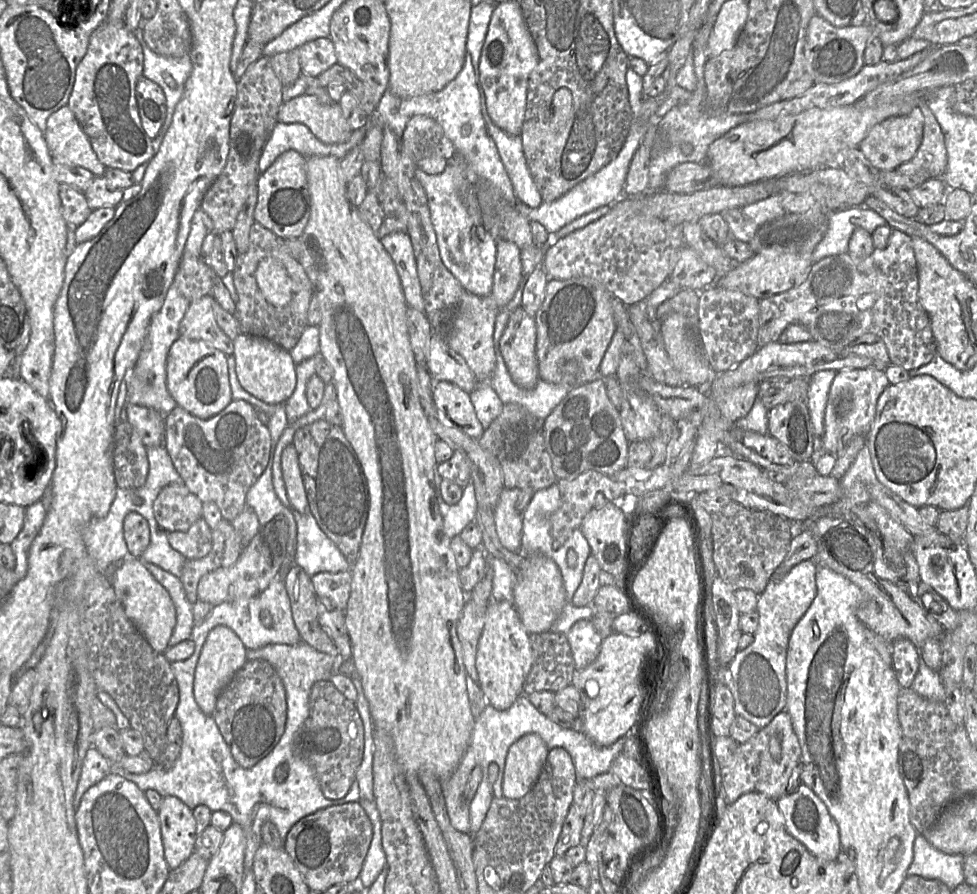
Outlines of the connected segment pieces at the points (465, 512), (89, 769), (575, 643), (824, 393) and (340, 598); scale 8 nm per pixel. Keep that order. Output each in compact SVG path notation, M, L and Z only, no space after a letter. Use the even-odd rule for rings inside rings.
M472 482L463 488L458 503L448 505L440 494L437 494L437 502L443 519L443 531L450 539L458 536L466 525L476 519L477 500Z
M90 747L83 760L81 774L74 796L74 807L80 804L84 793L112 773L112 764L95 747Z
M591 619L577 621L566 635L575 670L587 667L597 658L603 638L596 631Z
M822 370L808 379L807 405L815 437L820 437L823 433L828 392L836 373L834 370Z
M351 570L330 573L320 572L311 576L316 595L324 603L324 608L346 609L351 591Z

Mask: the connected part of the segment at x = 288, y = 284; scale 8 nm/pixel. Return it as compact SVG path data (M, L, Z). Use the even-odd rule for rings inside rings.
M262 259L256 269L256 281L268 303L284 307L292 299L292 282L285 267L276 259Z

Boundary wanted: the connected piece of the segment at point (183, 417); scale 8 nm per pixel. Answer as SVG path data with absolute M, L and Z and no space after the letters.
M232 400L226 408L215 416L208 419L198 418L181 406L176 406L169 414L165 416L165 448L169 453L172 463L180 475L184 485L195 494L203 503L214 502L220 509L223 519L232 522L244 509L246 505L246 496L249 488L256 482L267 467L270 448L271 448L271 436L269 429L263 424L257 414L257 409L245 400Z

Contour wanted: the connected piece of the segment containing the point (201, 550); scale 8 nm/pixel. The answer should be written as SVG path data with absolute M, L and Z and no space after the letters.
M203 517L186 531L167 532L170 545L186 559L199 559L212 548L212 533Z

